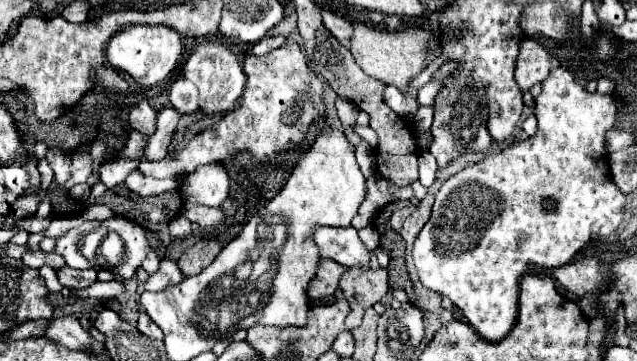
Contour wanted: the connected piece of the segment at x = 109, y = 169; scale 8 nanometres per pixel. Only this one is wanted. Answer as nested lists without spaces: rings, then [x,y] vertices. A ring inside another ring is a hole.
[[[124,158],[124,160],[114,160],[114,162],[108,162],[108,164],[102,164],[100,166],[100,176],[102,176],[102,184],[106,188],[114,188],[118,186],[120,182],[126,180],[126,176],[136,170],[140,166],[140,160],[130,160],[130,158]]]

